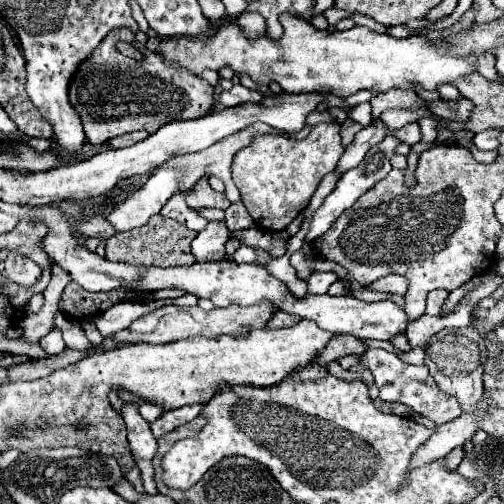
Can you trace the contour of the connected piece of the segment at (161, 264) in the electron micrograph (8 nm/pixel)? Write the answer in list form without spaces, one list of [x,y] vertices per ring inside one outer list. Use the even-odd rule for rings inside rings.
[[[161,214],[149,218],[141,230],[129,230],[129,234],[115,234],[107,240],[105,258],[109,262],[127,262],[133,266],[157,266],[157,268],[177,268],[177,266],[193,266],[195,256],[191,254],[191,242],[197,232],[189,230],[185,224],[165,218]]]

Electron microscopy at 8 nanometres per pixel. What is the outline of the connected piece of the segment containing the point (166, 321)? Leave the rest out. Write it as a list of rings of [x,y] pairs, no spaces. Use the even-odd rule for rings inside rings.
[[[267,302],[255,304],[255,306],[227,306],[227,308],[215,308],[211,312],[201,310],[199,306],[161,306],[159,310],[145,314],[137,318],[129,328],[119,330],[113,338],[117,346],[133,346],[133,344],[169,344],[169,342],[179,342],[179,340],[189,340],[189,338],[219,338],[219,336],[243,336],[249,334],[251,330],[263,328],[271,314],[271,306]]]

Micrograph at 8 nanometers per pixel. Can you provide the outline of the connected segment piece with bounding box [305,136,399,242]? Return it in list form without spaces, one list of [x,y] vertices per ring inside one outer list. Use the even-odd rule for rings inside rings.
[[[393,136],[385,138],[383,142],[379,142],[377,146],[373,146],[373,148],[365,154],[365,158],[363,158],[363,162],[361,162],[359,166],[355,166],[353,170],[349,170],[347,174],[343,174],[343,178],[337,182],[337,188],[325,198],[323,206],[313,214],[311,224],[309,224],[309,232],[307,232],[307,236],[305,236],[305,242],[313,242],[315,238],[319,238],[319,234],[327,232],[329,226],[343,214],[343,210],[347,210],[361,194],[365,194],[375,182],[383,180],[383,178],[389,174],[389,170],[391,170],[389,158],[395,154],[395,146],[397,146],[397,144],[399,144],[397,138],[393,138]]]

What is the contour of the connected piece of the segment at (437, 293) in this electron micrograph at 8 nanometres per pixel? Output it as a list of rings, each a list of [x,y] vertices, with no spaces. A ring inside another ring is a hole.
[[[436,289],[431,291],[427,297],[426,304],[426,314],[438,314],[438,310],[443,306],[443,302],[445,302],[445,298],[449,296],[449,292],[445,289]]]

